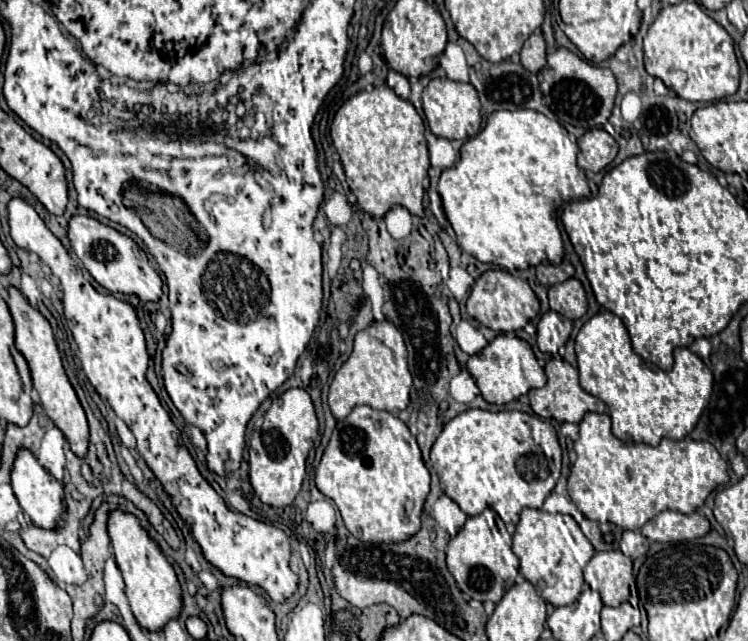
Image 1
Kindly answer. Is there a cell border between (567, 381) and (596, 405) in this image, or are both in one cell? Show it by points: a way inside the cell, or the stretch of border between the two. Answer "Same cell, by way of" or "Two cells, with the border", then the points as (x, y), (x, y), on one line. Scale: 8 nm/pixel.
Same cell, by way of (581, 395)

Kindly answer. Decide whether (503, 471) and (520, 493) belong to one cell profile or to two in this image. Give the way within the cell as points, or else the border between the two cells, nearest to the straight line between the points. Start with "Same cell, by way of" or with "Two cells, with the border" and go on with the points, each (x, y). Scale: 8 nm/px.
Same cell, by way of (515, 478)

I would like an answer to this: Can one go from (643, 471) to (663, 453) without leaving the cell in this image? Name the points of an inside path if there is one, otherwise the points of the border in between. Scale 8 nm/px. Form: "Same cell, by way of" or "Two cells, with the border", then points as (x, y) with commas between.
Same cell, by way of (640, 466)

